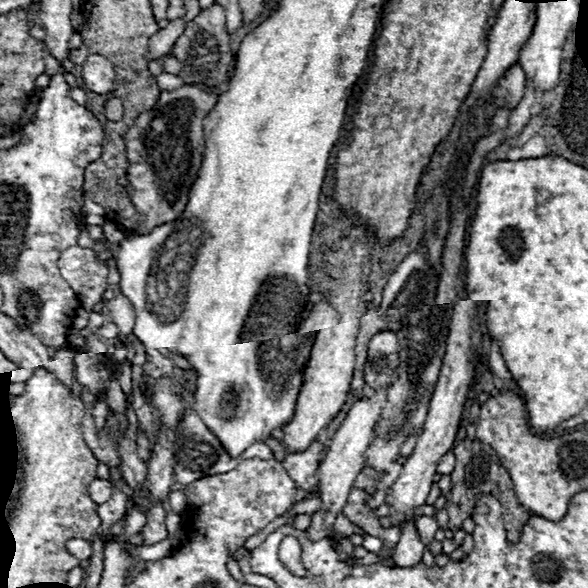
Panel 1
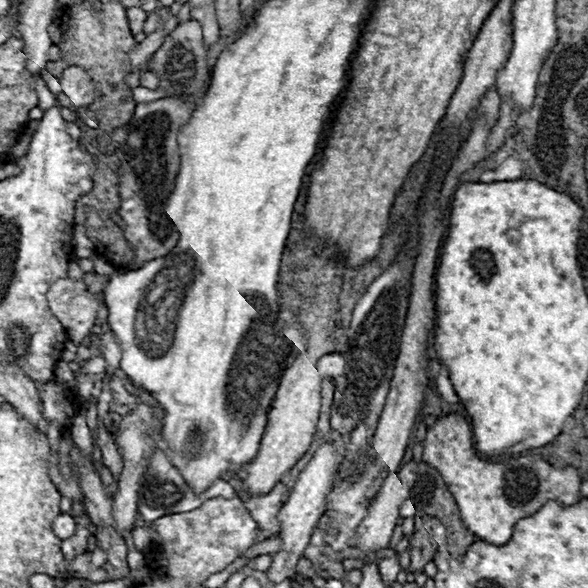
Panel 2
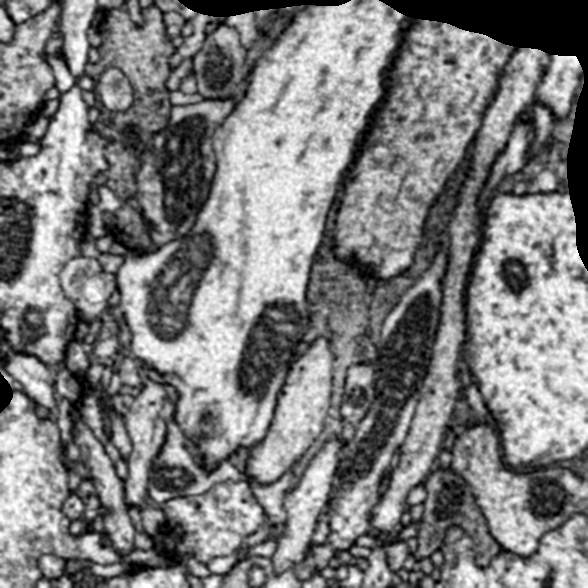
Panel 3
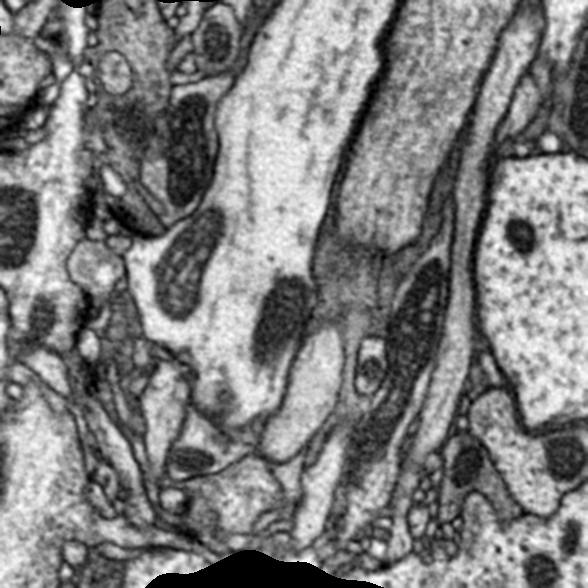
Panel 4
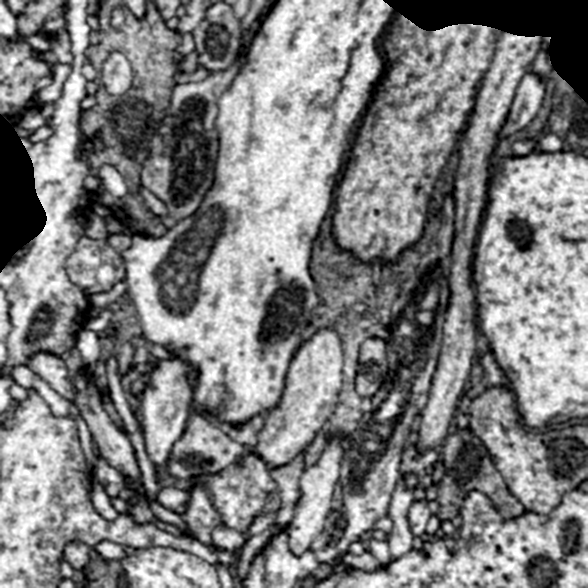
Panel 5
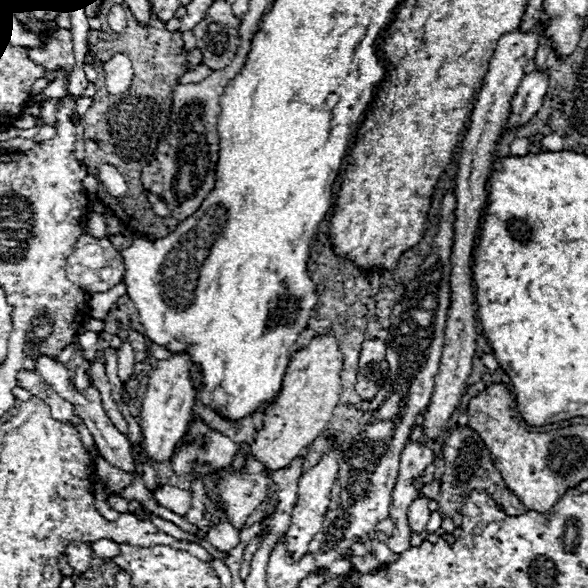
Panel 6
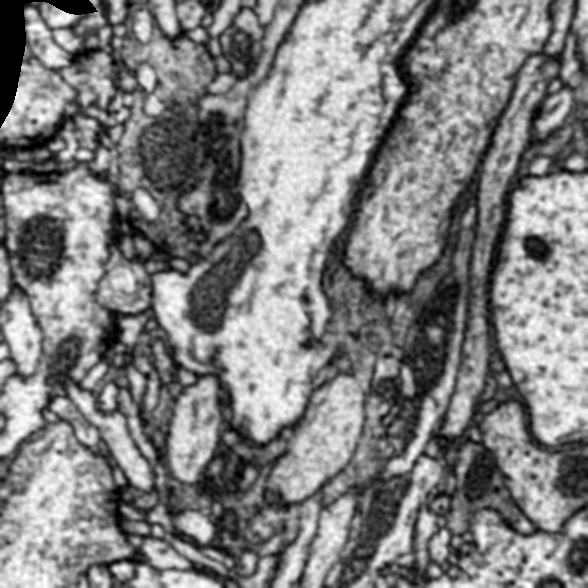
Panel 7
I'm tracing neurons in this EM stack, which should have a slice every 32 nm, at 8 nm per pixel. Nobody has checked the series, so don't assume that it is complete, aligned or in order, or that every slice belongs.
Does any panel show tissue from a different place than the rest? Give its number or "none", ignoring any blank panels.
none

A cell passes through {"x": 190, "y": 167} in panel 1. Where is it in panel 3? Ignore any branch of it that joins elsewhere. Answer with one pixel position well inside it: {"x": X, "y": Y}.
{"x": 177, "y": 176}

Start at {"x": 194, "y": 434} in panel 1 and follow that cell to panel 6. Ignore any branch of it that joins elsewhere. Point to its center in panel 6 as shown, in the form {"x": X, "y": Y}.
{"x": 213, "y": 450}

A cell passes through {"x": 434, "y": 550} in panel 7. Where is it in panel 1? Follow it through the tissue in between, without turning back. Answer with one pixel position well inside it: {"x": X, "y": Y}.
{"x": 426, "y": 527}

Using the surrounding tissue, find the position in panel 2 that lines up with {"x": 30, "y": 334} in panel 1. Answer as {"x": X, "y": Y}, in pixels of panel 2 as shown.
{"x": 17, "y": 366}

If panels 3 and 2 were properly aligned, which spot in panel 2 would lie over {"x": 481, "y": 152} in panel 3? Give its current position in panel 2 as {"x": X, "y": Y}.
{"x": 446, "y": 140}

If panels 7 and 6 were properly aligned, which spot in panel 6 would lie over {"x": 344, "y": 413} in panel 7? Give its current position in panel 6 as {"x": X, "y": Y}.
{"x": 318, "y": 383}

